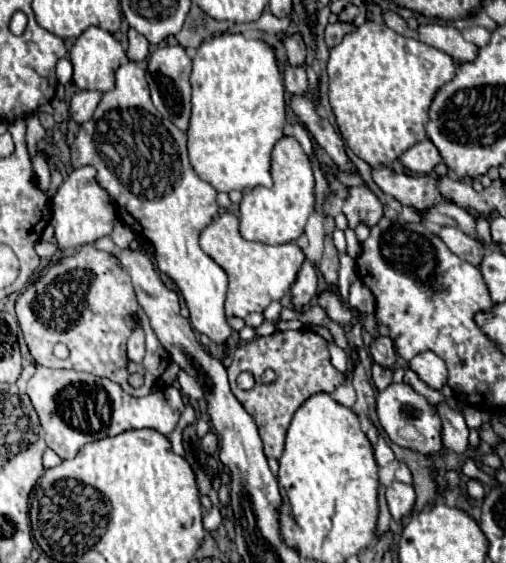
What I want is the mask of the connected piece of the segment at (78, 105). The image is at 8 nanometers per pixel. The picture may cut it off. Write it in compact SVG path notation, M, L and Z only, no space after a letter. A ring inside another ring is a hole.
M80 90L72 96L70 100L70 118L78 124L84 124L92 118L102 94L100 92L90 92L90 90Z

